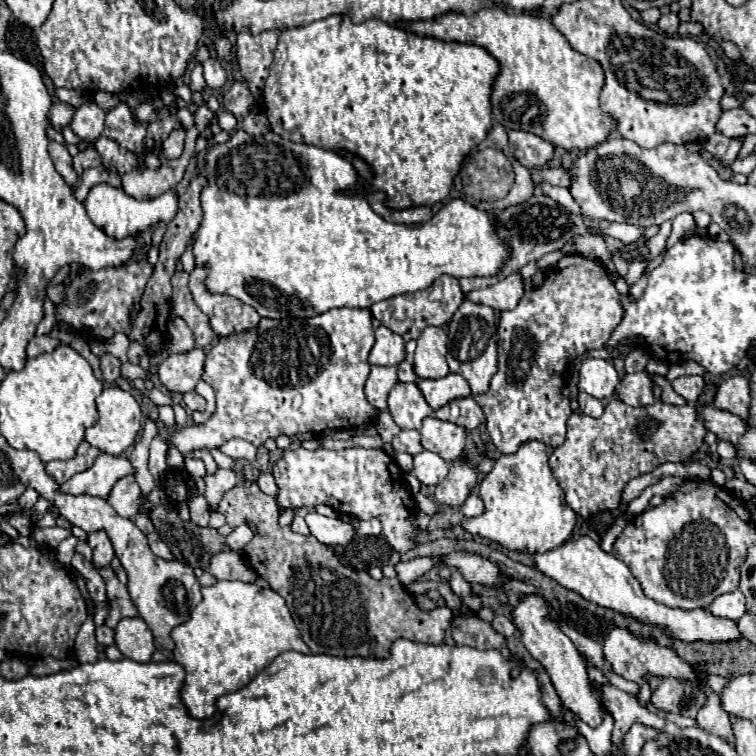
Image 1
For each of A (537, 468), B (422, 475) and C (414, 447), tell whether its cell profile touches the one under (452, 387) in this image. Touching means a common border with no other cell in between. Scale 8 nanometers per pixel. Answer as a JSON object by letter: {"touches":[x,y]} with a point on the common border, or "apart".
{"A":"apart","B":"apart","C":"apart"}

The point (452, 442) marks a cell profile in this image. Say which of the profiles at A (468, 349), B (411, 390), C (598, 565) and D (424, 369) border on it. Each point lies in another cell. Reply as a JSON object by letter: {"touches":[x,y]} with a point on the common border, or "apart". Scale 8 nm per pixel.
{"A":"apart","B":{"touches":[423,419]},"C":"apart","D":"apart"}

